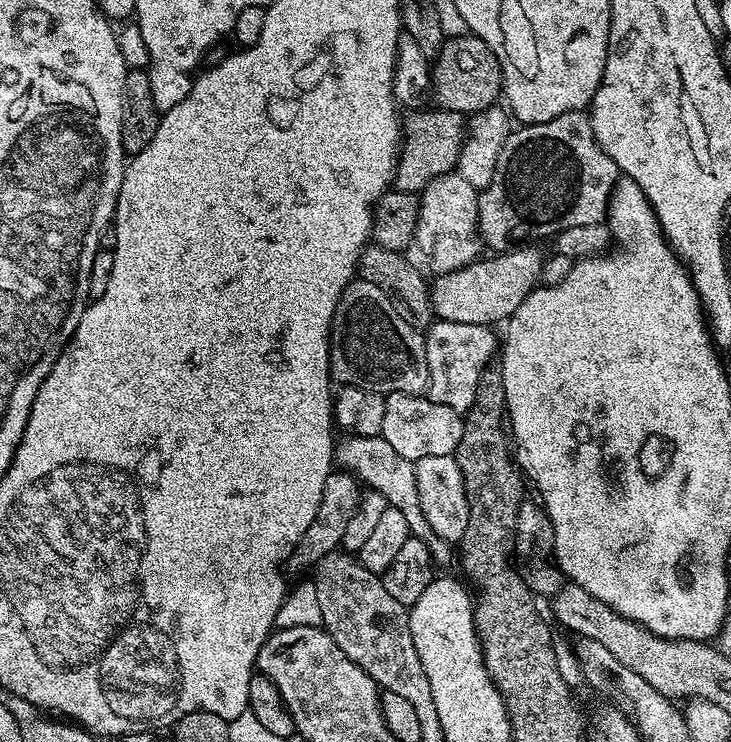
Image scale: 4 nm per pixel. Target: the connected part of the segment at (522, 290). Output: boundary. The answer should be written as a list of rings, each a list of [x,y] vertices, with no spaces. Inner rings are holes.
[[[517,246],[509,251],[489,255],[489,260],[477,258],[466,268],[445,272],[430,284],[432,315],[436,320],[487,324],[506,322],[516,313],[518,306],[541,283],[540,271],[544,256],[536,246]],[[532,247],[532,248],[528,248]]]

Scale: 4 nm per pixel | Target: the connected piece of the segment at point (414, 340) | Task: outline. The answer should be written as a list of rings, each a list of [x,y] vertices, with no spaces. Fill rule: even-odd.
[[[353,278],[334,310],[330,333],[330,375],[337,385],[358,386],[371,392],[423,393],[428,387],[424,336],[374,286]]]

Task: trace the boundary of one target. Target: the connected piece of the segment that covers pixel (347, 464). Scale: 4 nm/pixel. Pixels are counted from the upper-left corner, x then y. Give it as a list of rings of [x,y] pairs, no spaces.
[[[345,435],[344,441],[337,443],[334,448],[334,460],[341,469],[355,474],[365,485],[373,491],[382,494],[390,508],[402,510],[406,517],[406,526],[415,539],[424,543],[430,550],[433,565],[453,563],[454,544],[451,540],[438,538],[434,530],[430,530],[430,522],[426,522],[426,514],[422,514],[422,506],[418,502],[418,488],[416,482],[416,465],[413,461],[402,458],[390,442],[379,436],[350,436]]]

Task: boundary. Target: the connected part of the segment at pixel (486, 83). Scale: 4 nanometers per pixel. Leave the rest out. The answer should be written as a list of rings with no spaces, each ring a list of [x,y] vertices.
[[[465,34],[445,39],[430,64],[431,94],[445,112],[471,114],[493,107],[502,96],[498,58],[477,36]]]

